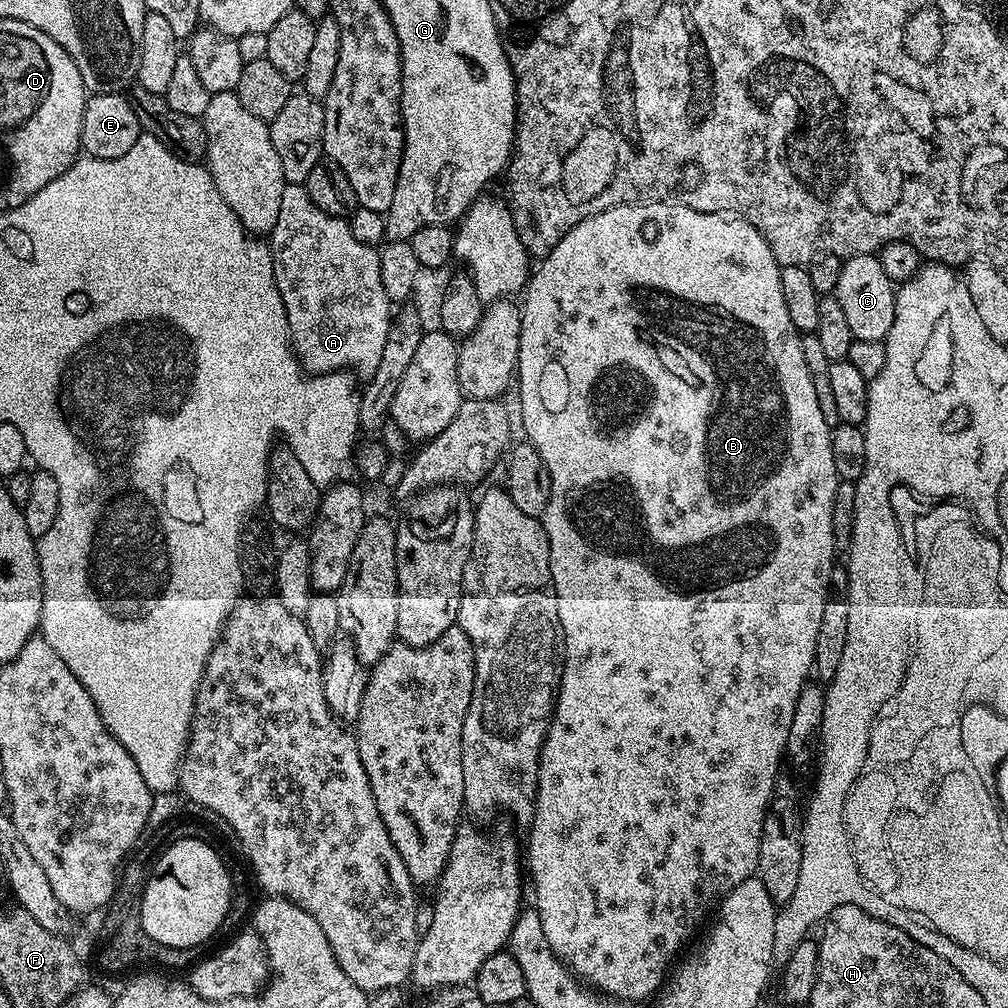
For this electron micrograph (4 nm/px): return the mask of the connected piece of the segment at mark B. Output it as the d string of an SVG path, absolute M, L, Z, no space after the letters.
M679 202L619 204L606 209L602 214L594 214L578 222L578 226L567 232L558 246L554 246L554 250L550 250L539 264L540 269L531 273L522 292L524 302L522 301L520 308L521 334L516 372L518 380L520 378L520 420L524 423L523 435L537 448L549 472L549 501L546 503L542 523L550 550L551 583L556 591L558 618L564 631L564 669L560 675L560 689L556 692L556 706L548 722L548 737L540 751L536 807L531 825L527 829L526 872L530 877L531 891L532 888L536 891L534 907L538 918L542 918L542 934L546 934L546 942L550 942L550 950L554 950L554 954L571 968L573 976L583 981L589 989L613 1000L635 1002L646 999L648 995L651 997L665 983L672 955L683 946L684 939L695 930L696 923L708 911L711 913L734 890L734 886L753 876L758 866L758 842L762 838L764 813L768 810L772 792L776 788L776 777L781 771L780 760L782 762L785 759L787 735L790 734L790 722L793 721L798 694L803 690L816 662L814 650L818 642L818 625L822 623L822 609L826 607L828 589L832 586L832 563L838 555L836 539L832 533L834 494L838 483L832 453L832 429L826 426L826 418L822 418L818 394L814 394L812 375L810 370L806 370L806 358L802 358L801 333L797 332L794 322L790 322L786 298L782 298L782 266L774 258L766 238L762 238L762 234L747 220L718 212L699 212Z

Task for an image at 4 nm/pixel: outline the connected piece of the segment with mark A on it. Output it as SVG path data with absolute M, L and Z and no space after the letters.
M285 183L282 190L282 210L278 210L278 222L270 233L270 247L274 262L274 282L278 286L278 294L282 298L282 306L286 310L288 334L292 341L292 350L300 367L308 374L323 374L325 372L342 372L351 370L357 377L367 378L378 370L378 362L382 362L382 346L386 346L386 334L392 325L394 315L393 301L389 300L386 290L382 290L382 270L380 269L380 253L376 248L366 246L350 234L347 219L331 216L323 212L308 196L308 189L304 184Z

